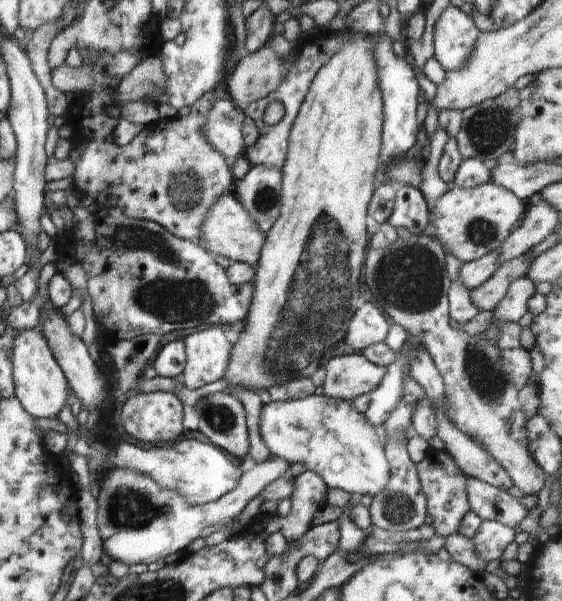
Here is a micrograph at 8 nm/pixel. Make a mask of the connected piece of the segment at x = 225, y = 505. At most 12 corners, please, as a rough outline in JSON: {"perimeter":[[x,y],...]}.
{"perimeter":[[289,464],[241,473],[217,501],[171,519],[147,497],[97,489],[103,550],[128,566],[188,550],[203,529],[232,525]]}

